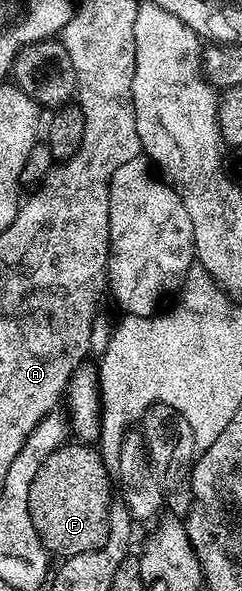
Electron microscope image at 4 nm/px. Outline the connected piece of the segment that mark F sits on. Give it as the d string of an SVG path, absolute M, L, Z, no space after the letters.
M65 443L44 460L28 491L28 512L50 555L65 559L96 551L108 539L110 484L99 450L90 443Z

